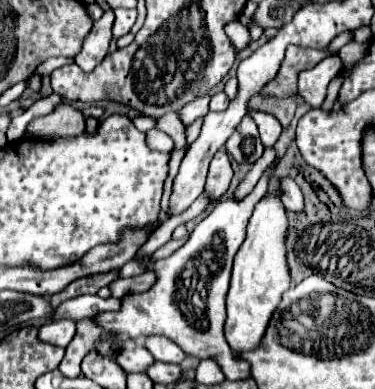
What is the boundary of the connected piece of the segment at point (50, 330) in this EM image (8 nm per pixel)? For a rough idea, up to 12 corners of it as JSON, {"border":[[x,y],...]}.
{"border":[[48,322],[38,328],[38,340],[68,346],[74,322]]}

